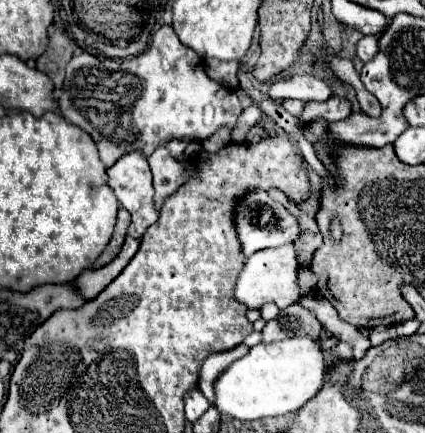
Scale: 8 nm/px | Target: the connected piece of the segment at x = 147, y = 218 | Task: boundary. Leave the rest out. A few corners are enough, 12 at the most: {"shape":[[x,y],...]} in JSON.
{"shape":[[135,151],[107,169],[109,187],[141,239],[159,215],[147,159]]}

